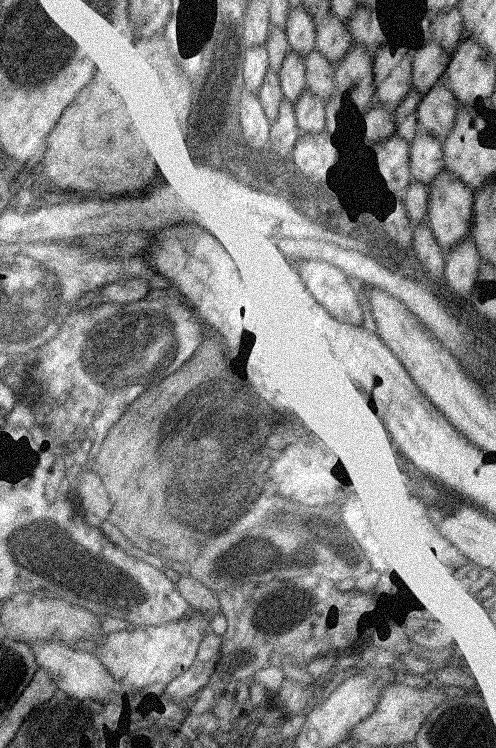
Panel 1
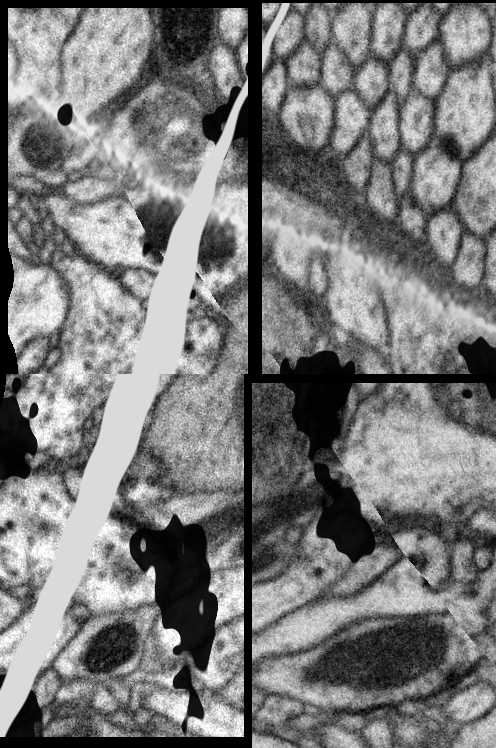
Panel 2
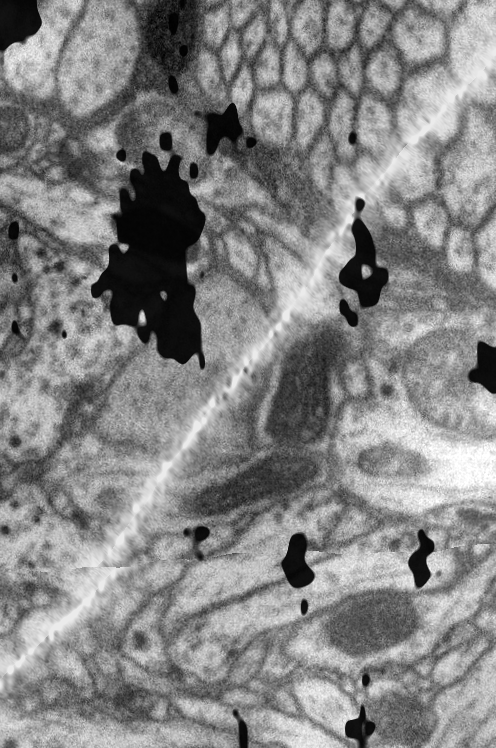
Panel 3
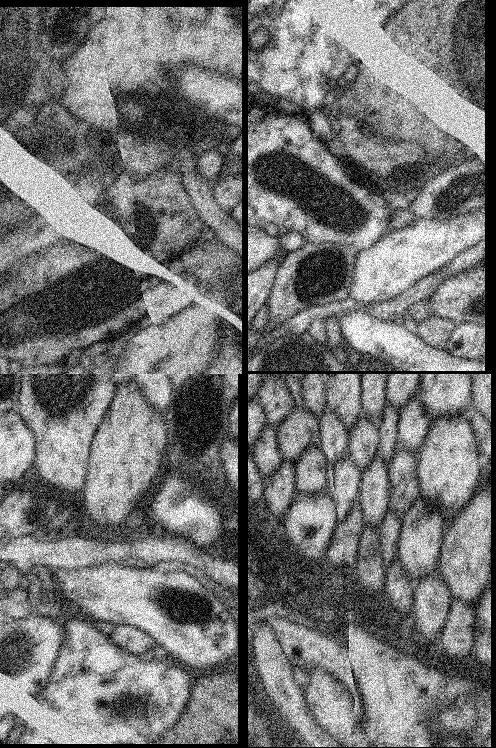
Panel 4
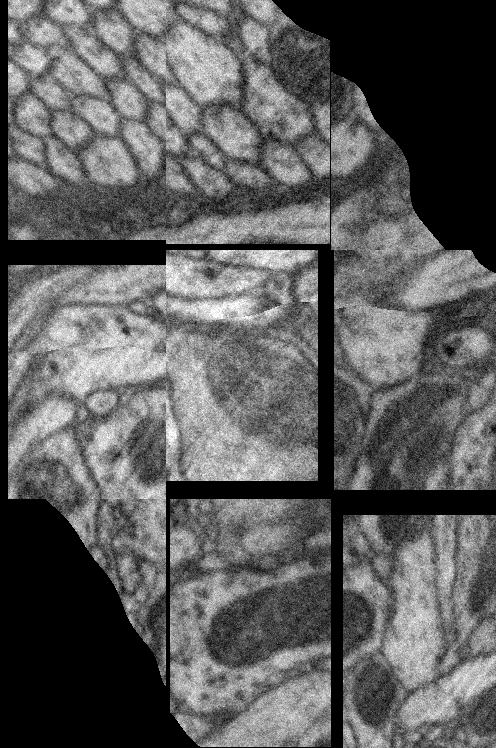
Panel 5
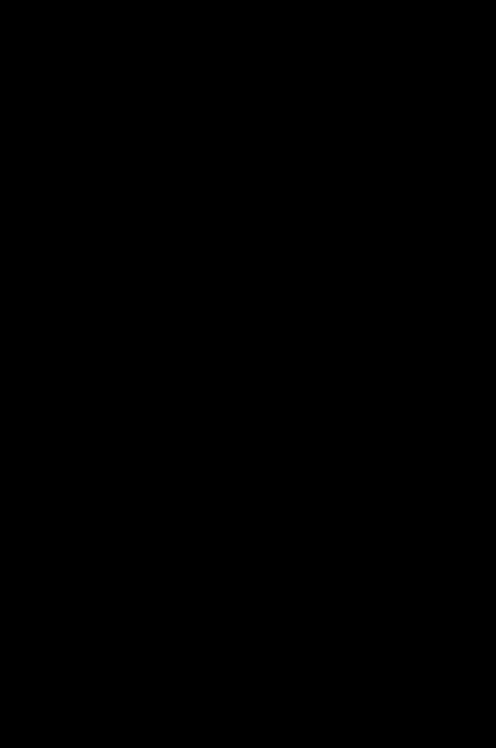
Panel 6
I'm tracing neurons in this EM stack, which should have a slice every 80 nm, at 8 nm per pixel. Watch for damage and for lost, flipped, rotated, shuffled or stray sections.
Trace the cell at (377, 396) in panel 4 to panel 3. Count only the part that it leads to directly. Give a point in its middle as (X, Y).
(341, 14)

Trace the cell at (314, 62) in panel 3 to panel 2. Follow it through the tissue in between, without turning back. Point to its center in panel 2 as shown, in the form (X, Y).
(370, 78)

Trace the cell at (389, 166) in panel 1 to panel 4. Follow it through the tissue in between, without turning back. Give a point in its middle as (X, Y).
(374, 496)

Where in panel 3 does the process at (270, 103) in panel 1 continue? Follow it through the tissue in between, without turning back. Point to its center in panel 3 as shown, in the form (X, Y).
(230, 55)

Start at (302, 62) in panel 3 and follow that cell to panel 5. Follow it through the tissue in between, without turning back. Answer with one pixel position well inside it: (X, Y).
(100, 114)

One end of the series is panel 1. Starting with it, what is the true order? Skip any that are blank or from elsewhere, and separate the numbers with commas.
1, 5, 4, 2, 3

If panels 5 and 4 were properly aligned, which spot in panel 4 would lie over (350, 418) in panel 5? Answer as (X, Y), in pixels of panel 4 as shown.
(17, 104)

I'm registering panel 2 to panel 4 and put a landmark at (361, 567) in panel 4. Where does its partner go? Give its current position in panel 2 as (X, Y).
(375, 207)

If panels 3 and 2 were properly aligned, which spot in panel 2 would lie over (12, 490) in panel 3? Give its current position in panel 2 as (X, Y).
(31, 486)

